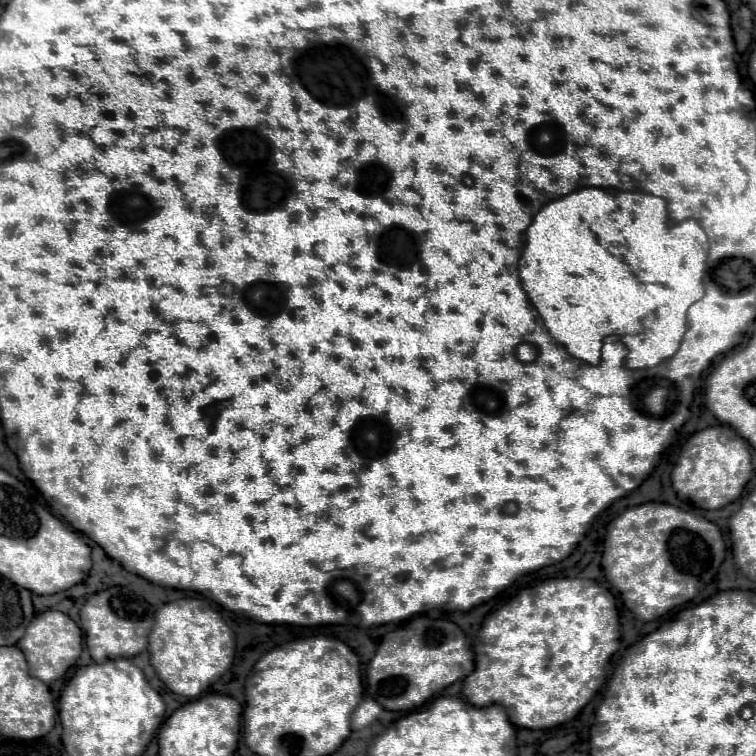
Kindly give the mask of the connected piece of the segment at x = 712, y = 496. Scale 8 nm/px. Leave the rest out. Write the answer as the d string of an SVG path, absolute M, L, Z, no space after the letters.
M715 425L698 431L682 444L682 452L671 473L673 489L681 499L693 501L699 509L721 509L735 501L753 475L747 441L729 425Z

